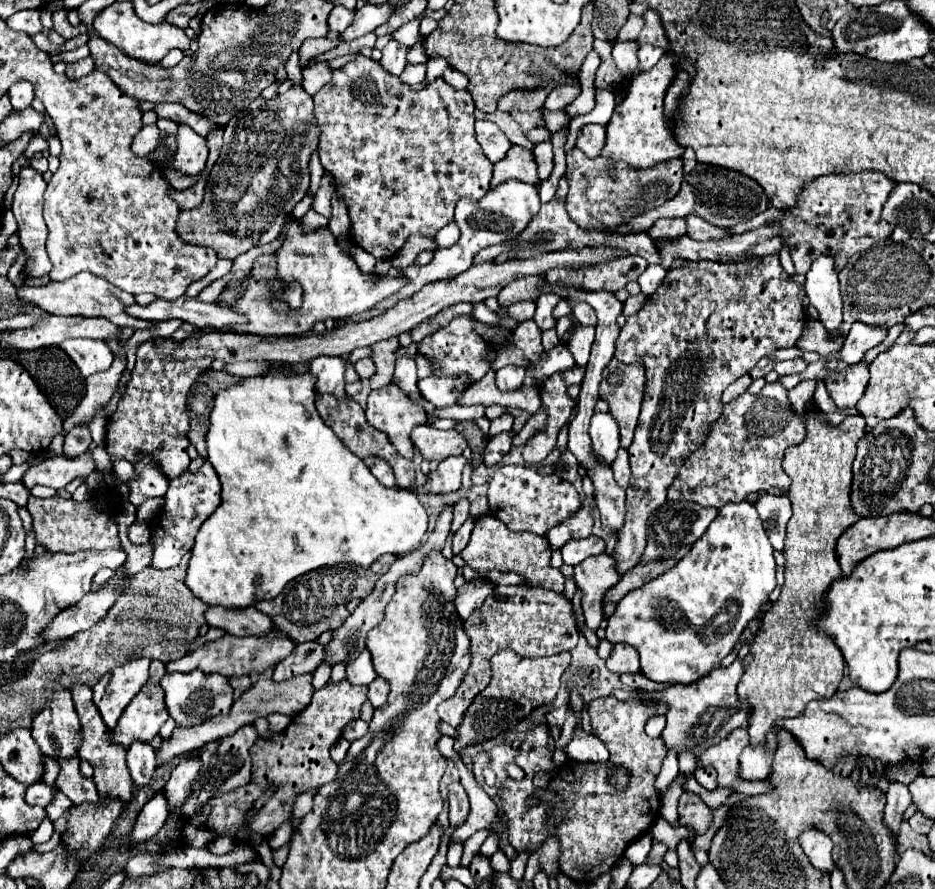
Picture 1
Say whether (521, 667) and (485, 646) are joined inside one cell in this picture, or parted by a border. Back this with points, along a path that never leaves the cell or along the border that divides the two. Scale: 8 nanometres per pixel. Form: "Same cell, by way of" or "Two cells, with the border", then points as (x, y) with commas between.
Two cells, with the border (461, 724), (467, 708), (489, 685), (491, 681), (490, 661), (499, 650), (510, 648), (523, 658), (540, 658), (569, 651)

